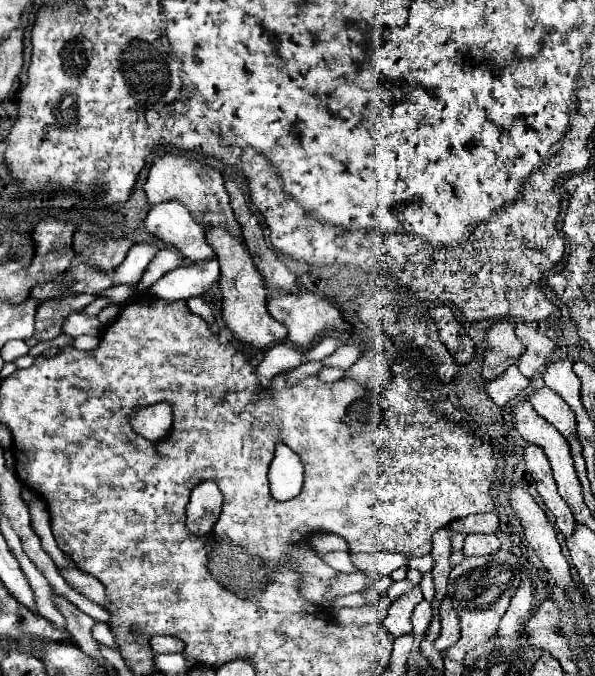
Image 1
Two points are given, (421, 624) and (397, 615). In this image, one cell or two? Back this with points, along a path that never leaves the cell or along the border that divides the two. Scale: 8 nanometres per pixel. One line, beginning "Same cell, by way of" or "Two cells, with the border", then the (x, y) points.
Two cells, with the border (412, 633), (413, 626), (411, 621), (411, 615), (414, 611), (414, 608), (423, 599)

